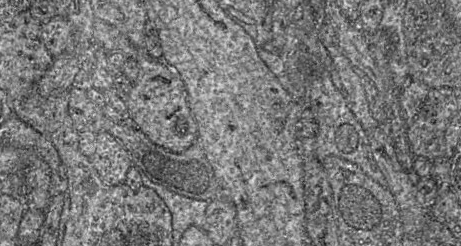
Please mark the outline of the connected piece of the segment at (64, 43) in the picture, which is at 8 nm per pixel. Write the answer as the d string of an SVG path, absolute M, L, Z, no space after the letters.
M54 16L41 25L39 41L43 43L50 55L56 59L65 52L72 52L74 30L66 17Z

